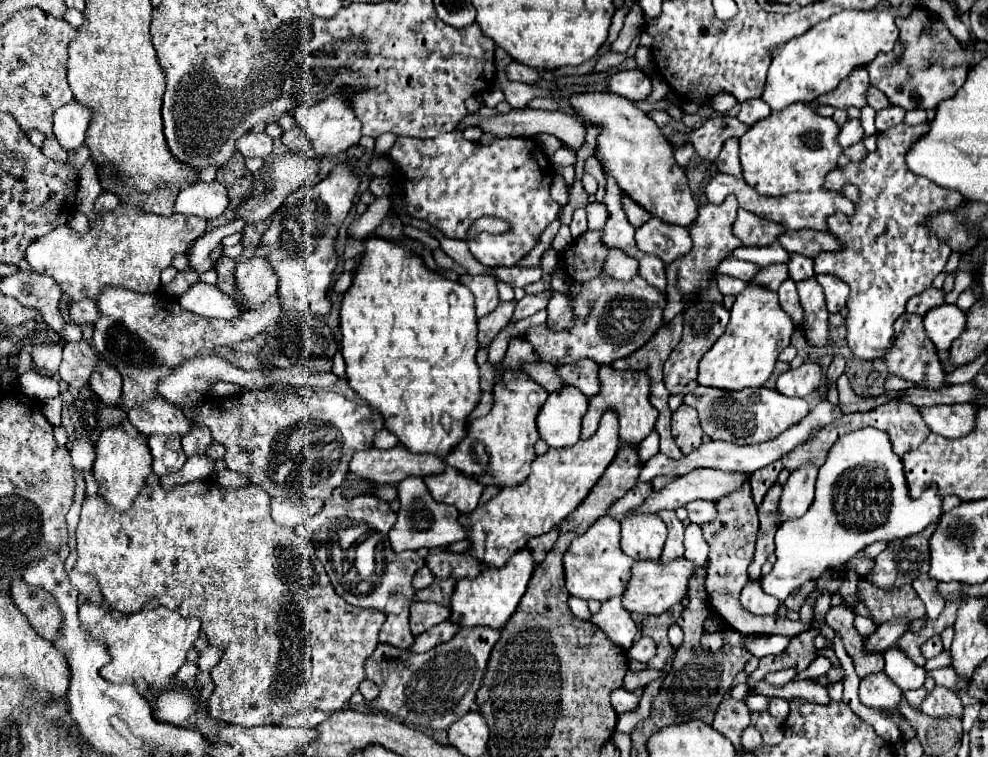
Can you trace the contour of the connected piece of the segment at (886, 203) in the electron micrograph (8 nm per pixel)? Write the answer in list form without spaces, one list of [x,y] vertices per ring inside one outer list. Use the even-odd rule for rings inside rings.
[[[902,122],[900,126],[892,126],[892,130],[878,134],[876,152],[868,154],[862,162],[834,168],[824,182],[824,190],[840,194],[846,184],[854,184],[860,190],[860,202],[854,204],[852,218],[844,214],[828,218],[830,232],[838,236],[846,248],[838,254],[818,254],[814,260],[818,274],[834,274],[850,286],[846,302],[846,342],[860,360],[884,358],[886,350],[892,348],[894,322],[904,314],[906,302],[924,292],[946,266],[950,246],[928,230],[928,218],[938,210],[956,210],[956,206],[968,204],[962,194],[944,190],[908,170],[904,154],[908,154],[912,142],[928,134],[928,130],[928,124],[908,126]]]

